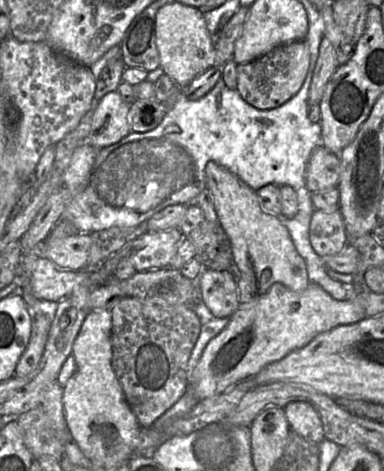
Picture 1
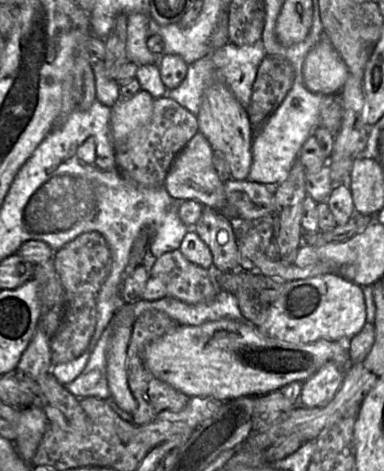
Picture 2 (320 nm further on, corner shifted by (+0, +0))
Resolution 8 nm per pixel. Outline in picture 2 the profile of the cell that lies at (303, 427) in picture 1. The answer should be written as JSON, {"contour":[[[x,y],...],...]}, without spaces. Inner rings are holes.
{"contour":[[[327,362],[303,383],[299,404],[306,408],[316,408],[326,404],[338,391],[344,375],[345,371],[334,362]]]}

